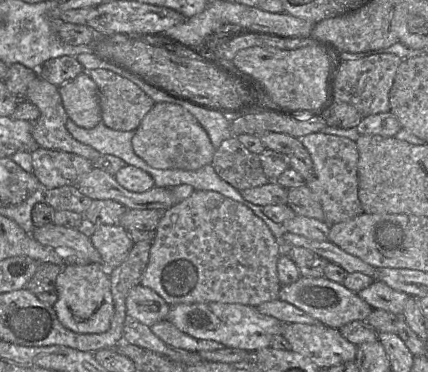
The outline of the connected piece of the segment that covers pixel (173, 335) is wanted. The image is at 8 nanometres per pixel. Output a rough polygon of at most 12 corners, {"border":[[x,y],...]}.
{"border":[[168,320],[150,329],[165,343],[188,351],[211,351],[226,347],[198,339]]}

